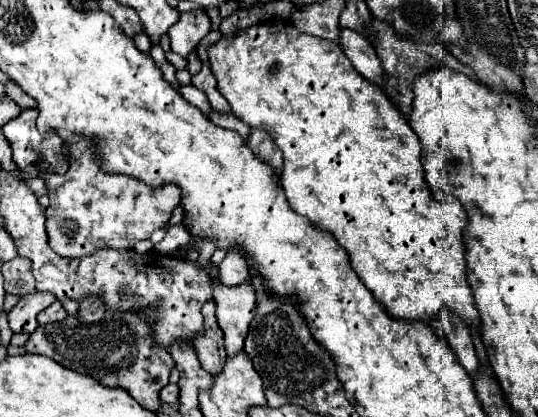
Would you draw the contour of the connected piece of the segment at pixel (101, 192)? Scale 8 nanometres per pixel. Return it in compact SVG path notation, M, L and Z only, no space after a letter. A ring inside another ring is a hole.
M88 154L76 158L76 166L70 162L68 174L48 174L46 184L50 198L50 206L46 208L48 246L62 258L84 258L98 248L132 250L136 242L150 238L154 230L162 228L180 204L180 190L176 186L156 190L144 186L144 182L136 182L136 178L100 174Z

